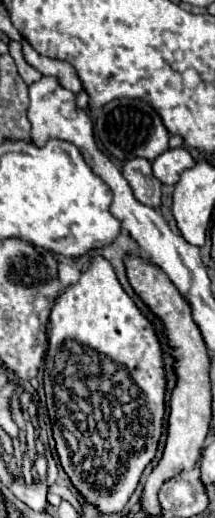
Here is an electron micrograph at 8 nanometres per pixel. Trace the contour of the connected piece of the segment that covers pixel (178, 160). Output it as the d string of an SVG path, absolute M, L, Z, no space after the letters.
M177 147L173 151L165 151L153 161L153 175L163 183L163 185L175 185L179 181L179 175L185 169L191 169L195 165L193 157L189 155L187 149Z

